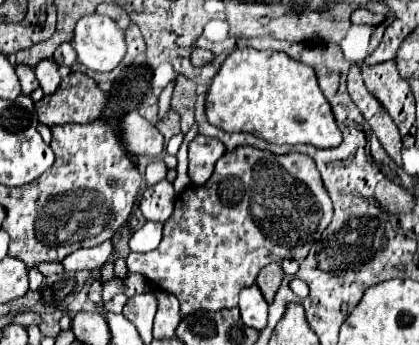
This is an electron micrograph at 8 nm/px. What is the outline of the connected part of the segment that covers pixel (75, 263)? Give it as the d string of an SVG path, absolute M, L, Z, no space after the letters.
M106 241L98 247L92 247L92 249L78 249L78 251L72 251L70 255L66 255L62 259L62 265L64 269L72 269L72 271L78 271L78 269L98 269L102 267L108 257L112 253L112 243Z

